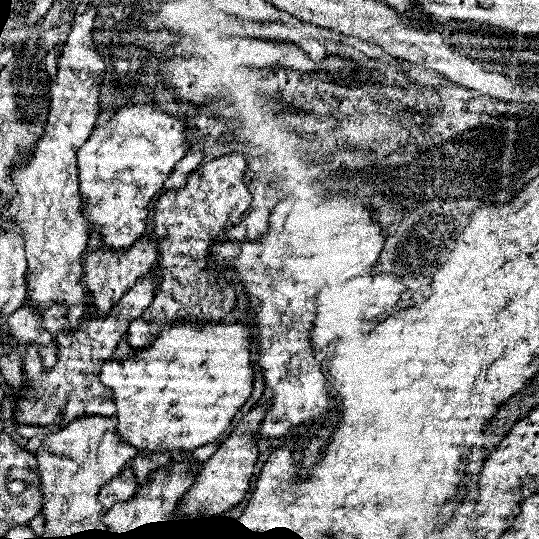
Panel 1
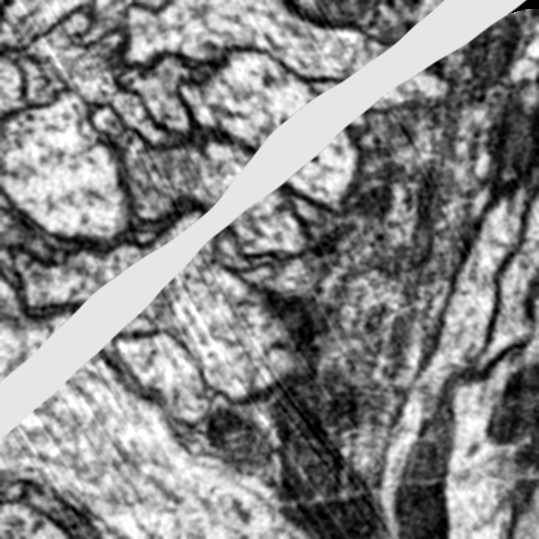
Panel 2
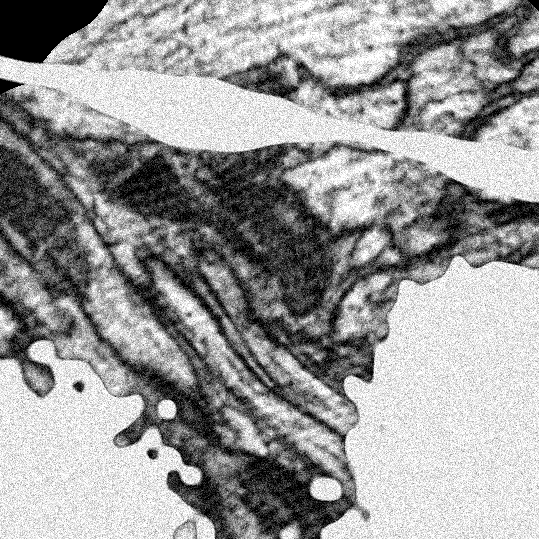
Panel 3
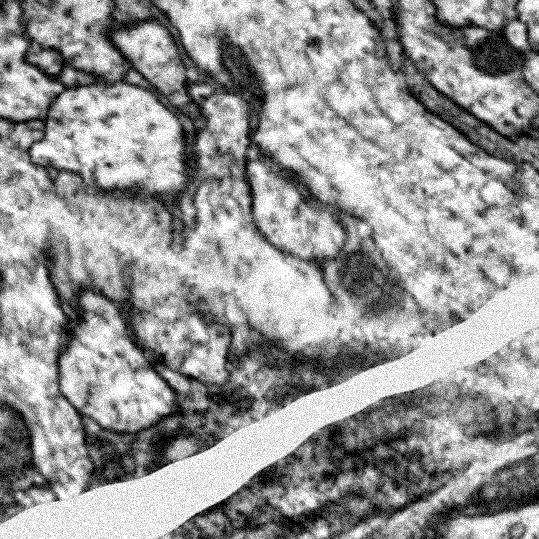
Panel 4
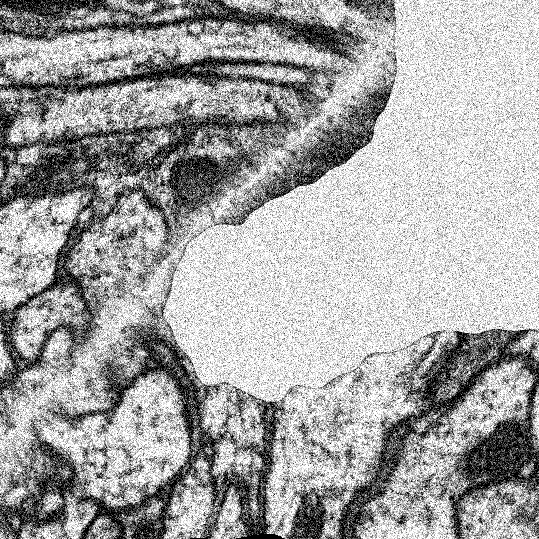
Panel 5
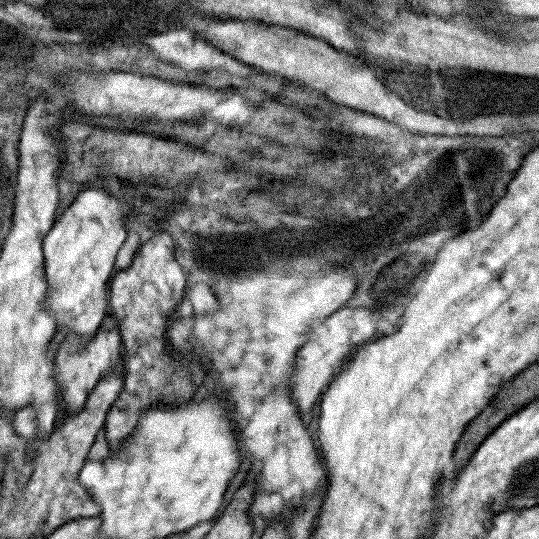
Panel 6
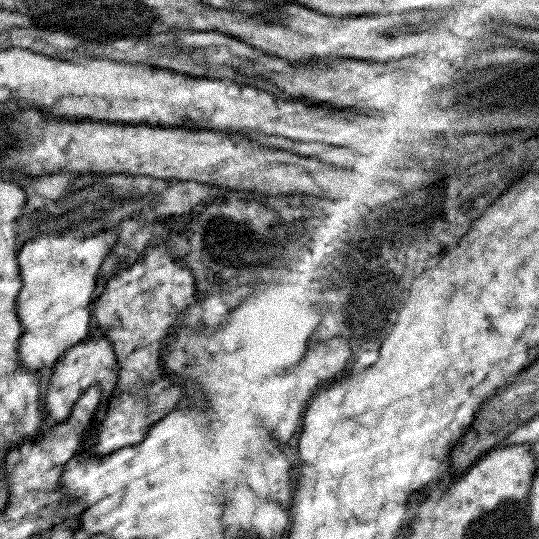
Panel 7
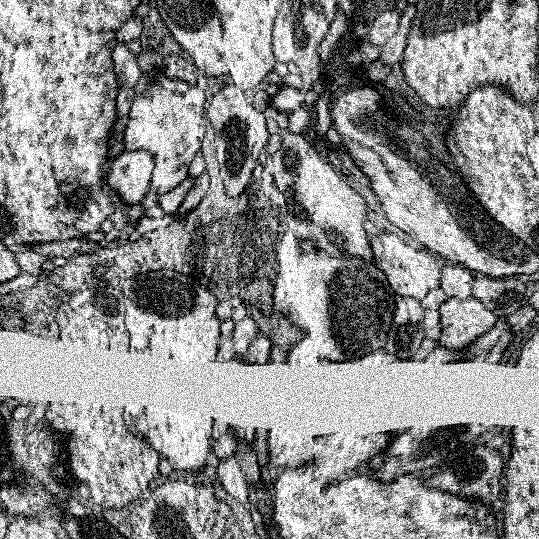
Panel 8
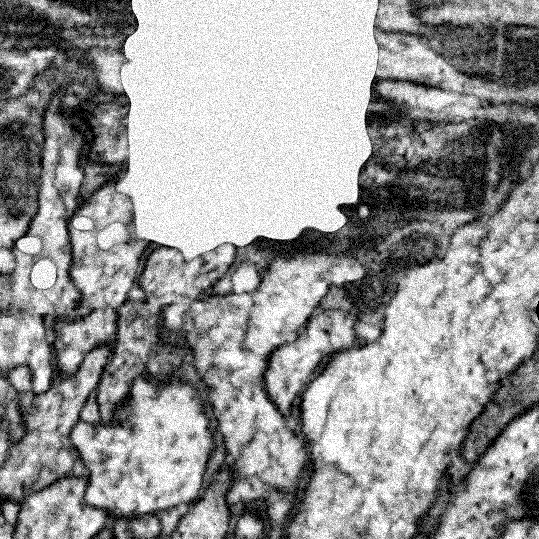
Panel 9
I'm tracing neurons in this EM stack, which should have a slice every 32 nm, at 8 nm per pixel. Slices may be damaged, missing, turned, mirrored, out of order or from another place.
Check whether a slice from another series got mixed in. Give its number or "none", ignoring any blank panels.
8

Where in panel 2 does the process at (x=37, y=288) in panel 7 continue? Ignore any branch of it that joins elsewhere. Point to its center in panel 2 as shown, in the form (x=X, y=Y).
(x=271, y=108)

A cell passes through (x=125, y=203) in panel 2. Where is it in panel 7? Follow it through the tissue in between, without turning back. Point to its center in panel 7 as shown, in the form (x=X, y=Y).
(x=147, y=488)

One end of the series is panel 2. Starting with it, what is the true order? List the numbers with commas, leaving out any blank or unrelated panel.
2, 4, 1, 6, 9, 3, 5, 7

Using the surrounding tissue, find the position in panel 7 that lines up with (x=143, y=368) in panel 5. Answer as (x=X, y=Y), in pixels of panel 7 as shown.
(x=176, y=404)

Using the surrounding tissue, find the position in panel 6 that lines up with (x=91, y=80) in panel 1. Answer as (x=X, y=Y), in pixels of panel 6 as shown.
(x=51, y=166)

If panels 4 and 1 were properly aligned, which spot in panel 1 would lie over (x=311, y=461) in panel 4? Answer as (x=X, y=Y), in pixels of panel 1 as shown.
(x=313, y=118)

